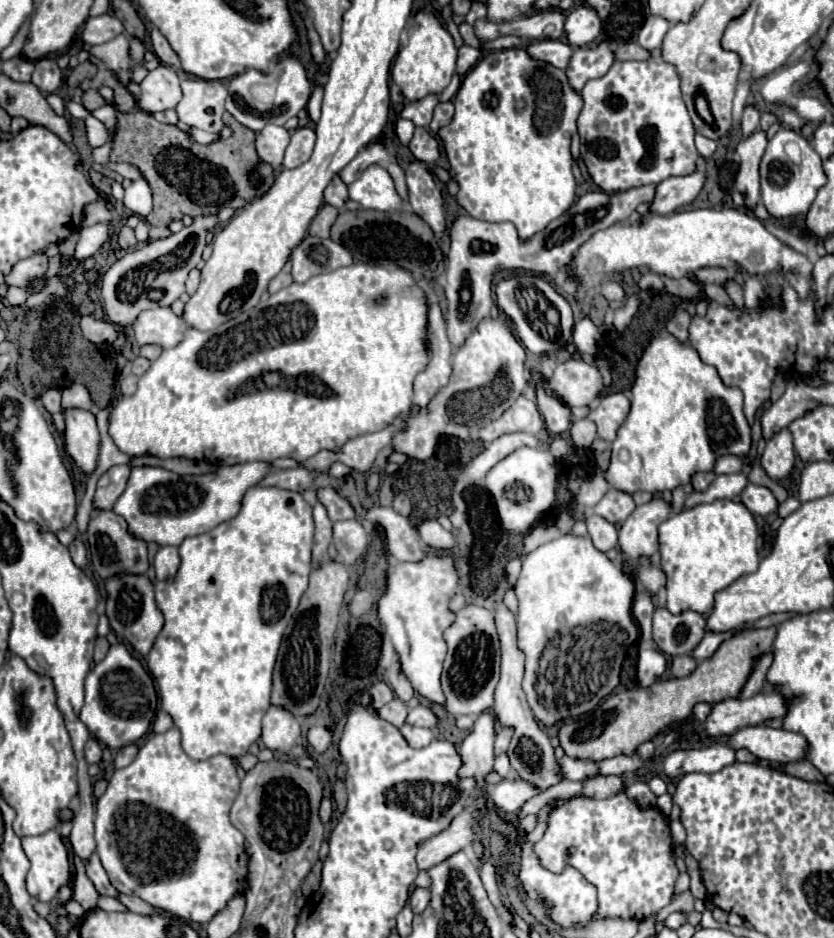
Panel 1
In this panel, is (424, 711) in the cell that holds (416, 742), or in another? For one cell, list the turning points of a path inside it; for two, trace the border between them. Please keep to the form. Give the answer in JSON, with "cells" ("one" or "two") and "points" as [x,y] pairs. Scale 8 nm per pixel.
{"cells":"two","points":[[406,723],[415,726],[434,729]]}

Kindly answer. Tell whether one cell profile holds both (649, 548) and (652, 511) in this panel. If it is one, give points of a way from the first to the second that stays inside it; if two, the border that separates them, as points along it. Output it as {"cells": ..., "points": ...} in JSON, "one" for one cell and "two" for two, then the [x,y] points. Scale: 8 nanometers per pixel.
{"cells":"one","points":[[637,527]]}

